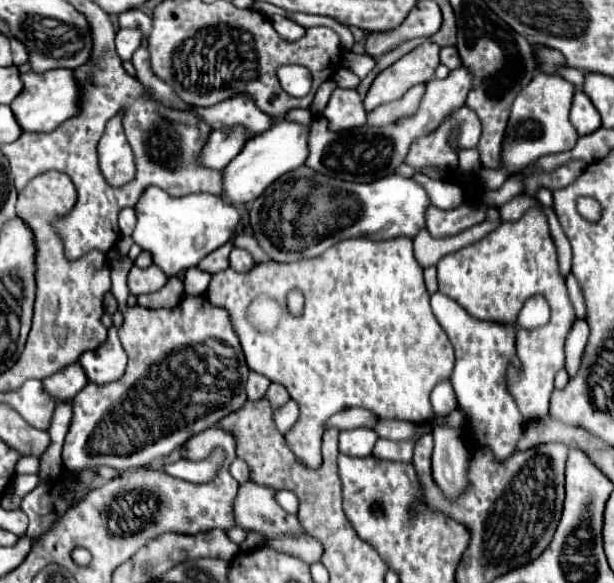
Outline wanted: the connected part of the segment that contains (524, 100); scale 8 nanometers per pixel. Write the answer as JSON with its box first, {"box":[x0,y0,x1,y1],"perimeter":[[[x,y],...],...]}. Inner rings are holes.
{"box":[479,72,579,190],"perimeter":[[[541,72],[535,74],[531,84],[527,84],[513,102],[505,140],[503,140],[501,166],[497,170],[491,170],[491,168],[479,170],[479,178],[485,188],[497,190],[509,176],[517,174],[533,160],[547,156],[547,154],[571,150],[577,144],[579,134],[575,132],[573,124],[569,122],[569,104],[573,100],[573,92],[575,92],[575,86],[571,82],[567,82],[565,78],[549,76],[549,74],[541,74]]]}

